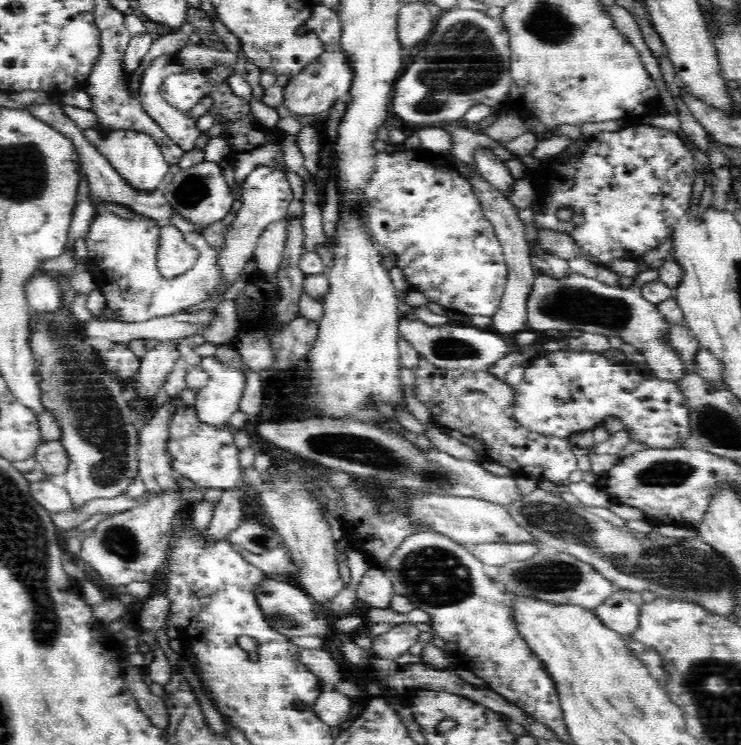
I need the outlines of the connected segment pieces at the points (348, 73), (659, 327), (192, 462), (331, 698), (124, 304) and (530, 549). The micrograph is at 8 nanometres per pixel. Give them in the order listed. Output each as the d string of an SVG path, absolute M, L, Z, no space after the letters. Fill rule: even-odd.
M341 47L326 49L314 62L307 64L296 76L290 78L284 86L283 104L298 115L324 114L336 104L336 100L350 93L354 79L355 68L351 54Z
M536 271L536 274L536 284L528 298L529 328L540 332L570 332L570 328L575 326L583 332L597 332L607 337L619 336L646 357L646 363L658 378L674 383L676 378L682 376L682 362L670 348L661 344L660 332L666 328L667 321L661 316L657 306L640 294L642 289L638 284L630 290L624 290L580 274L568 280L553 280L540 271Z
M174 398L174 404L176 404L178 414L176 414L176 418L174 418L174 422L171 424L169 449L174 459L173 467L177 475L183 474L183 476L187 476L187 478L197 483L200 487L221 488L226 491L228 489L238 489L238 491L240 491L240 498L244 497L242 505L244 505L244 512L246 512L247 517L268 524L269 514L261 497L262 486L249 482L247 476L245 476L245 472L243 472L242 467L240 467L240 463L238 462L238 449L236 445L234 445L234 437L232 436L233 430L230 427L216 428L200 423L196 417L195 410L187 412L179 398L178 400Z
M338 689L323 690L318 694L313 706L313 711L318 718L331 726L347 724L348 713L352 700L344 696Z
M111 210L96 214L91 223L85 238L88 250L86 265L106 297L106 303L120 311L119 320L122 322L186 312L189 307L206 301L217 284L218 251L196 232L182 234L184 242L198 250L194 266L179 276L162 276L157 265L162 227L160 218L140 213L116 214Z
M456 542L462 546L466 546L472 554L482 561L488 568L500 566L504 562L510 562L510 560L526 560L530 558L537 548L526 543L510 544L510 543L498 543L498 542L474 542L474 544L463 544L463 542Z

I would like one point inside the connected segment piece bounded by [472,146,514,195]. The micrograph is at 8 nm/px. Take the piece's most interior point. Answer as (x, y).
(494, 170)

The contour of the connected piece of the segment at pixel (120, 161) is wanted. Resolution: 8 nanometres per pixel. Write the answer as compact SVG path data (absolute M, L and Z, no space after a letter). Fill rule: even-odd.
M112 130L104 138L94 138L99 153L102 153L113 167L125 176L126 180L136 188L157 188L169 178L169 164L165 161L157 140L149 133L141 130Z

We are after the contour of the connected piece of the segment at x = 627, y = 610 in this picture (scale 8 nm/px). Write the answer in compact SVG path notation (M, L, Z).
M617 588L610 592L591 610L608 628L614 629L625 637L638 626L639 606L626 598L622 589Z

